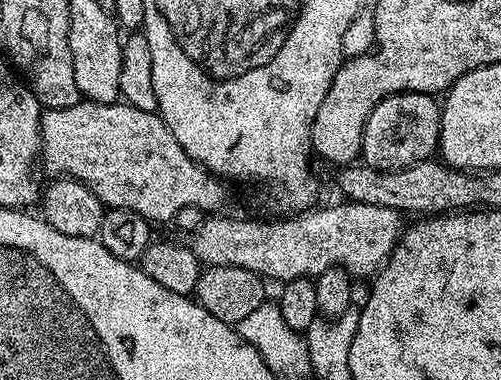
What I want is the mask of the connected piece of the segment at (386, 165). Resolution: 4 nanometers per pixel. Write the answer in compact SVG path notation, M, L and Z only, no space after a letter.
M392 93L371 111L363 131L361 157L372 169L406 169L420 161L430 160L438 152L441 143L441 105L436 96L427 93Z

